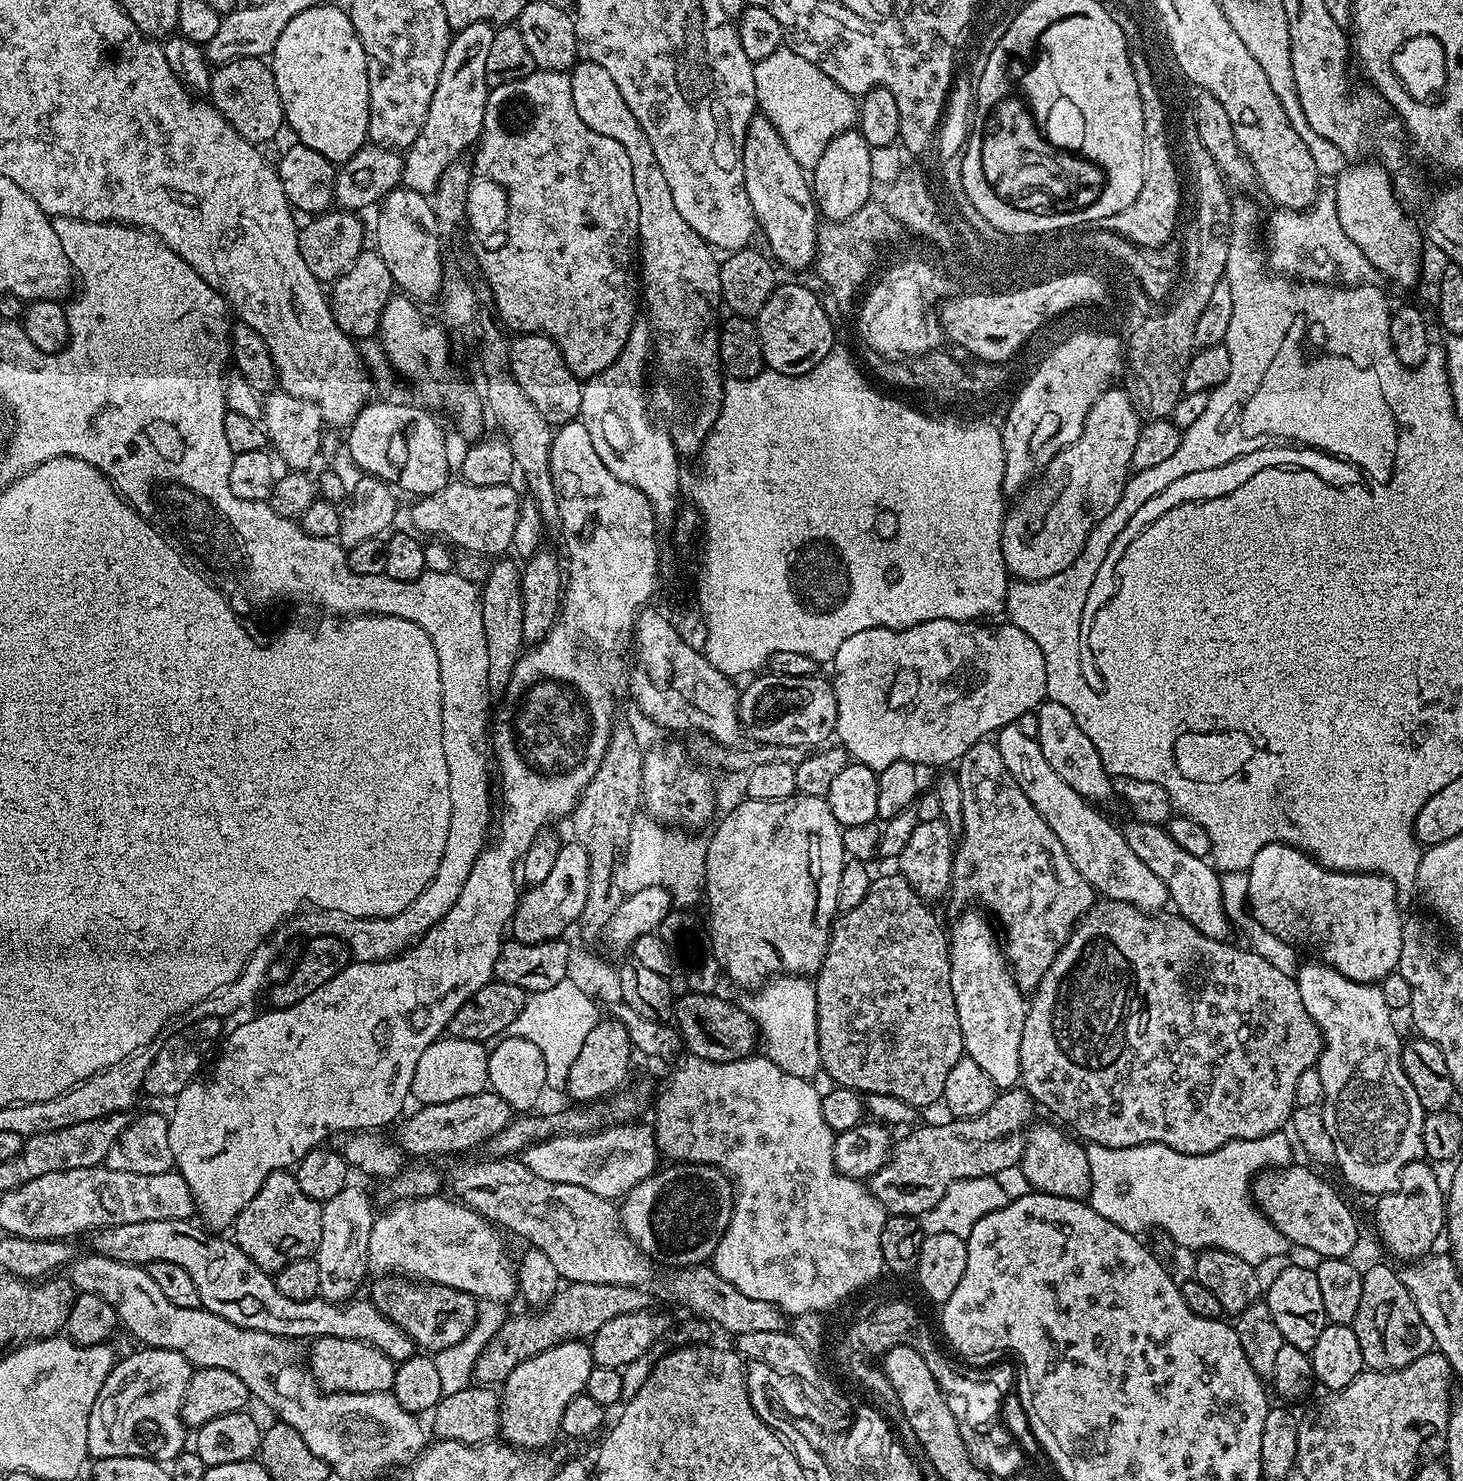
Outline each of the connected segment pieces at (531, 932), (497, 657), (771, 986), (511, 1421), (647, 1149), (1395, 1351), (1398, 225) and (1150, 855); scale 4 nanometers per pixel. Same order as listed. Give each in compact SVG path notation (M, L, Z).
M575 842L561 843L558 850L558 858L554 862L554 866L550 869L550 874L546 874L546 878L542 878L542 882L531 885L527 889L528 893L519 897L516 905L516 913L510 921L511 939L518 942L526 942L527 944L537 944L538 942L546 942L547 940L558 940L565 935L564 931L568 927L575 925L580 919L582 910L586 906L586 890L588 889L588 878L590 876L590 860L586 858L586 850L582 850L582 846Z
M500 558L496 565L487 569L482 580L480 593L480 605L482 606L482 630L486 630L486 658L490 658L490 670L488 671L488 686L493 693L500 694L507 689L510 678L516 670L516 663L521 660L526 648L526 641L522 634L522 590L520 589L521 565L515 559L506 560Z
M774 975L767 982L761 983L755 991L748 1001L743 1001L742 1007L756 1023L763 1055L790 1074L815 1077L815 1072L819 1073L822 1068L818 1050L815 983L802 976Z
M567 1340L550 1350L522 1361L502 1381L499 1435L507 1443L524 1450L544 1450L555 1436L561 1435L562 1413L566 1402L584 1392L586 1378L593 1367L591 1347L583 1340Z
M616 1122L594 1132L550 1136L525 1148L522 1159L526 1167L534 1170L538 1178L546 1178L546 1182L582 1186L586 1190L594 1190L594 1194L604 1196L607 1200L615 1201L627 1196L633 1186L658 1168L653 1125L636 1123Z
M1384 1264L1363 1269L1362 1299L1358 1305L1358 1314L1354 1314L1352 1329L1354 1334L1358 1334L1358 1346L1362 1346L1365 1369L1373 1372L1397 1372L1434 1348L1430 1330L1426 1322L1422 1322L1422 1314L1418 1314L1418 1306L1414 1306L1414 1298L1410 1298L1406 1286L1401 1282L1399 1271L1395 1267L1387 1268Z
M1379 163L1354 164L1344 169L1334 180L1338 222L1342 222L1346 238L1350 238L1350 242L1354 242L1354 246L1358 246L1358 250L1370 258L1383 279L1385 276L1398 287L1408 288L1420 276L1421 229L1417 221L1415 224L1404 213L1405 205L1398 199L1393 181L1387 176L1389 173Z
M1133 819L1132 824L1123 825L1122 831L1130 850L1162 878L1168 891L1171 907L1178 913L1180 919L1190 922L1190 926L1198 929L1206 938L1215 940L1228 940L1230 921L1223 904L1223 894L1220 889L1221 873L1213 867L1203 856L1189 854L1170 838L1167 827L1159 824L1147 824Z

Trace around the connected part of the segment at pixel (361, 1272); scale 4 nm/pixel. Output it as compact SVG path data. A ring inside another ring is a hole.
M349 1186L338 1190L334 1198L322 1204L322 1242L318 1242L315 1259L318 1262L319 1299L347 1302L357 1295L364 1275L369 1275L368 1243L374 1211L372 1200L360 1188Z

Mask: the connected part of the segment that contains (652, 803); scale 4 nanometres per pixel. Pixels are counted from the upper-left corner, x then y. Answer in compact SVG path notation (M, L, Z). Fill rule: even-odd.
M681 743L670 744L666 747L660 744L644 752L642 786L640 787L641 803L653 819L664 824L679 824L680 822L681 827L691 828L690 826L702 825L713 814L714 790L709 776L704 772L706 770L691 763L684 764L682 758L684 759L684 748Z

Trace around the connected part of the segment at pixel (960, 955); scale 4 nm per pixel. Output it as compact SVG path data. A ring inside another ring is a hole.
M960 916L947 933L950 958L950 986L962 1026L964 1051L986 1074L997 1089L1007 1090L1020 1084L1022 1026L1026 1022L1026 996L1016 985L1001 941L980 916Z

